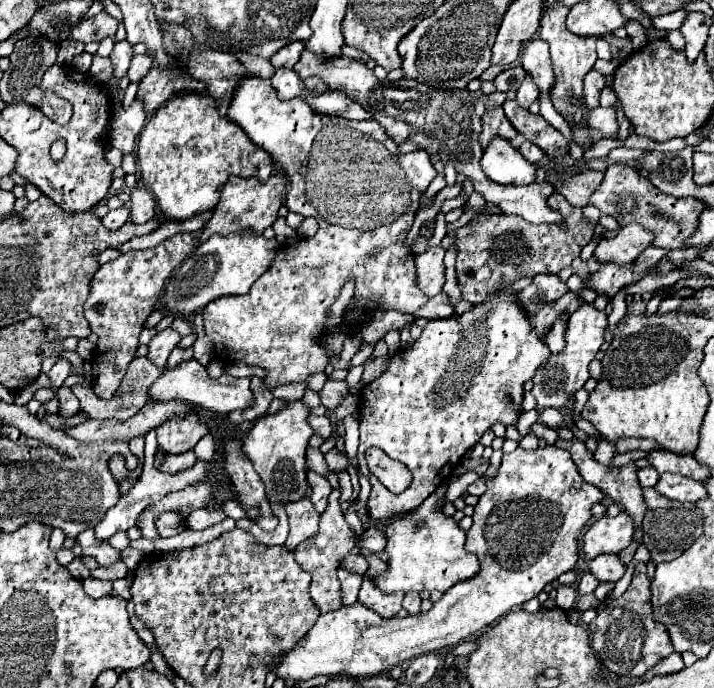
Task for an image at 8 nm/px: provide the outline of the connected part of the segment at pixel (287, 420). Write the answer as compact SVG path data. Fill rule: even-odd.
M292 401L288 403L286 409L258 419L244 437L242 451L252 461L254 471L260 475L262 483L266 485L266 497L272 505L284 507L286 503L304 499L304 493L308 489L304 453L306 453L308 439L314 435L310 431L310 425L306 423L308 415L310 409L304 407L302 401Z

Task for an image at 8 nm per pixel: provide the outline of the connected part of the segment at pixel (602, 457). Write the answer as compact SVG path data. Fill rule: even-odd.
M600 439L598 441L598 449L594 453L594 459L598 463L602 463L602 465L610 465L614 457L616 457L616 445L610 443L610 441L606 441L606 439Z

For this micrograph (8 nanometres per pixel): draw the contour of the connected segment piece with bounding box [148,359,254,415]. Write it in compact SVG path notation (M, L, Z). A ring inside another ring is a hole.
M184 361L174 369L164 371L154 385L148 391L150 399L154 401L186 401L186 403L194 403L200 405L202 409L210 409L210 411L218 411L222 415L230 413L230 411L238 411L238 409L248 409L254 405L254 395L250 389L250 378L230 377L230 375L222 375L218 379L208 377L206 369L196 361Z

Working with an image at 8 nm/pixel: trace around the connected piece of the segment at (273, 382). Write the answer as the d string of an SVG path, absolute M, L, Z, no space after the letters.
M358 121L358 131L366 131L370 139L378 139L390 155L402 157L402 175L406 175L406 191L410 191L410 207L398 215L398 219L390 219L390 223L378 223L378 227L342 227L342 223L330 223L330 219L320 221L320 229L314 237L302 239L296 245L290 247L280 247L276 251L276 257L268 271L256 279L248 295L228 295L222 299L216 299L208 303L202 311L204 315L204 329L210 341L214 343L216 355L220 361L230 363L230 361L242 361L252 367L260 367L266 371L264 385L266 389L276 389L280 385L290 385L290 383L306 383L306 379L312 373L324 371L328 365L328 351L322 347L320 339L324 335L324 323L328 319L328 311L332 303L338 299L340 289L344 287L346 279L354 279L354 309L348 309L348 319L350 325L358 325L356 321L362 319L368 311L368 303L378 303L378 309L396 309L402 313L416 313L422 305L428 303L426 295L416 287L415 255L410 246L406 243L408 231L413 225L418 205L420 205L420 195L426 191L428 183L436 177L434 163L426 151L419 149L410 153L400 153L396 143L382 131L382 125L378 121Z

